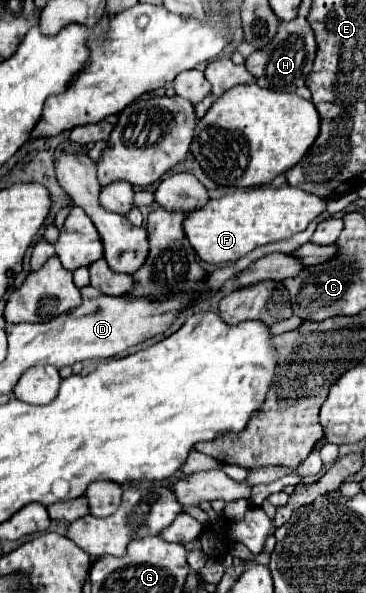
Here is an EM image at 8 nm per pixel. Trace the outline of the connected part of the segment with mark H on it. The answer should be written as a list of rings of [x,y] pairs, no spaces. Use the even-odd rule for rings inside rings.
[[[295,18],[291,22],[281,22],[269,46],[251,52],[245,60],[245,66],[255,76],[255,82],[261,88],[269,88],[277,92],[295,92],[295,88],[305,84],[305,76],[311,72],[313,60],[315,60],[313,30],[305,18]]]

